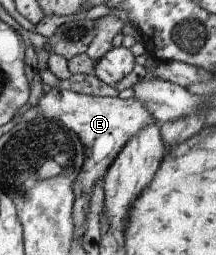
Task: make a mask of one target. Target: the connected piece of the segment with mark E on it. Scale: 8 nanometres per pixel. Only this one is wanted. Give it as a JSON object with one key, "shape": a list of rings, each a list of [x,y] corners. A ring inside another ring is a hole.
{"shape":[[[52,88],[49,93],[43,93],[37,101],[39,116],[49,120],[61,121],[68,129],[71,129],[81,141],[84,147],[85,161],[83,170],[74,182],[74,235],[83,237],[87,231],[87,211],[89,211],[89,199],[93,193],[93,187],[99,179],[103,179],[107,169],[117,160],[117,156],[126,147],[127,141],[147,129],[151,123],[157,123],[151,111],[143,101],[135,97],[119,99],[119,97],[93,97],[91,95],[79,95],[69,89]]]}

